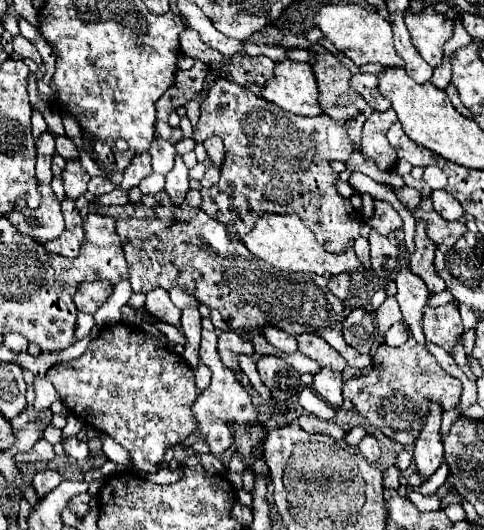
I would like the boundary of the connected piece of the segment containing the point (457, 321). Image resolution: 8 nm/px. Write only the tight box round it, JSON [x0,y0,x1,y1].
[423,304,463,354]

